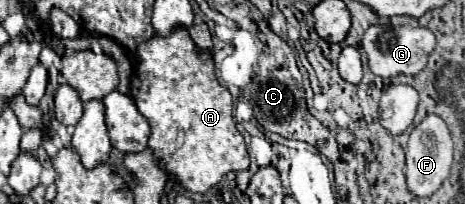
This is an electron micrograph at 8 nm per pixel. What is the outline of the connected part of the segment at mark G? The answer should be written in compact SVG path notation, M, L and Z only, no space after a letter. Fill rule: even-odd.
M378 23L370 25L362 37L362 49L368 55L368 65L374 75L380 75L384 79L396 77L396 75L416 75L420 69L426 67L430 53L436 47L436 37L430 29L424 27L392 27L390 23Z

